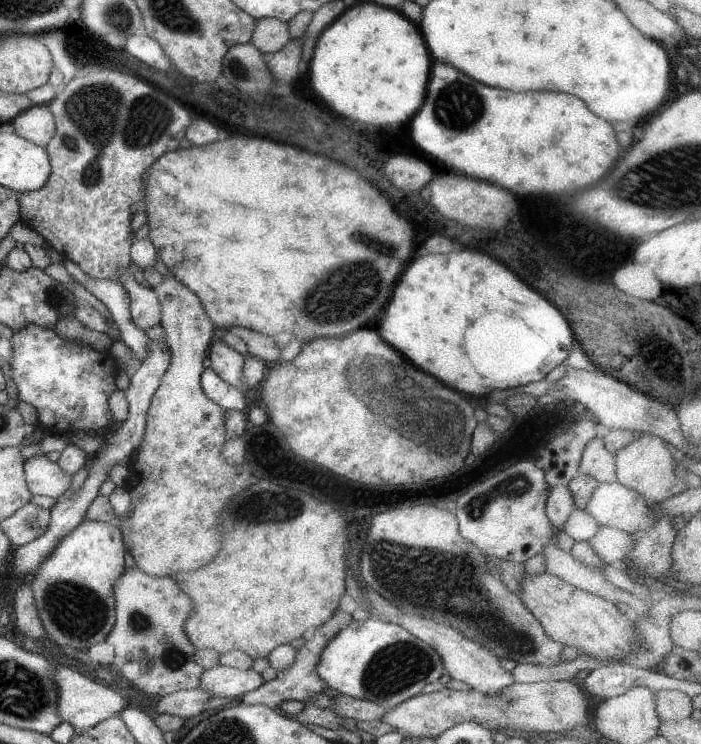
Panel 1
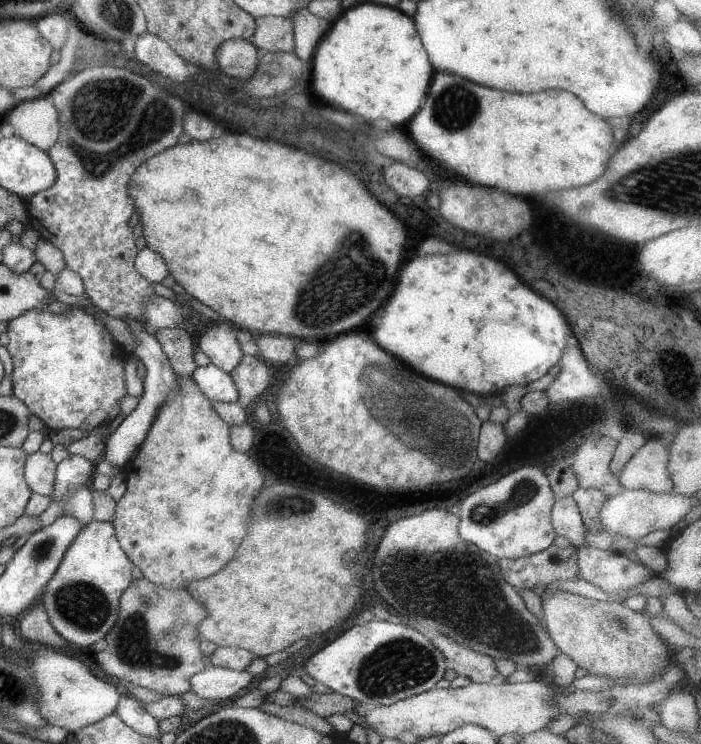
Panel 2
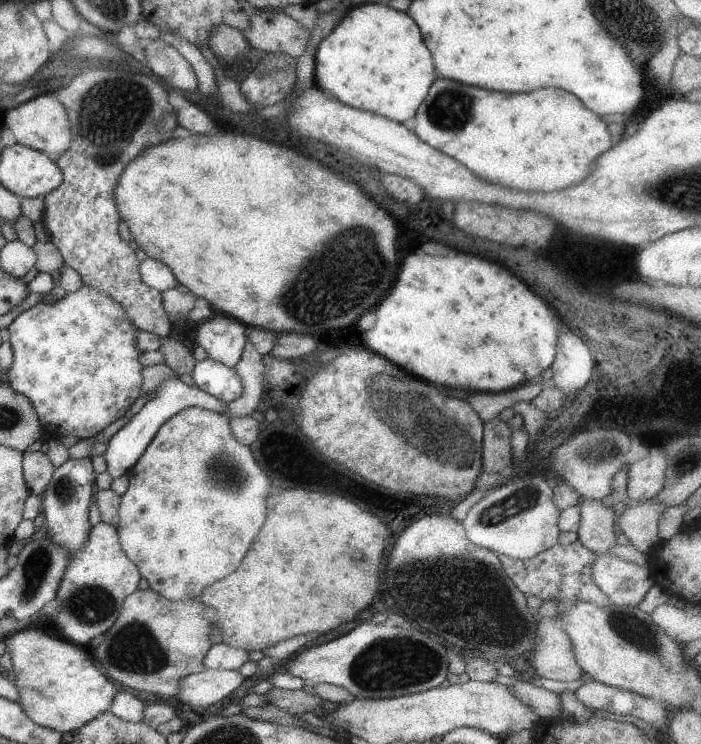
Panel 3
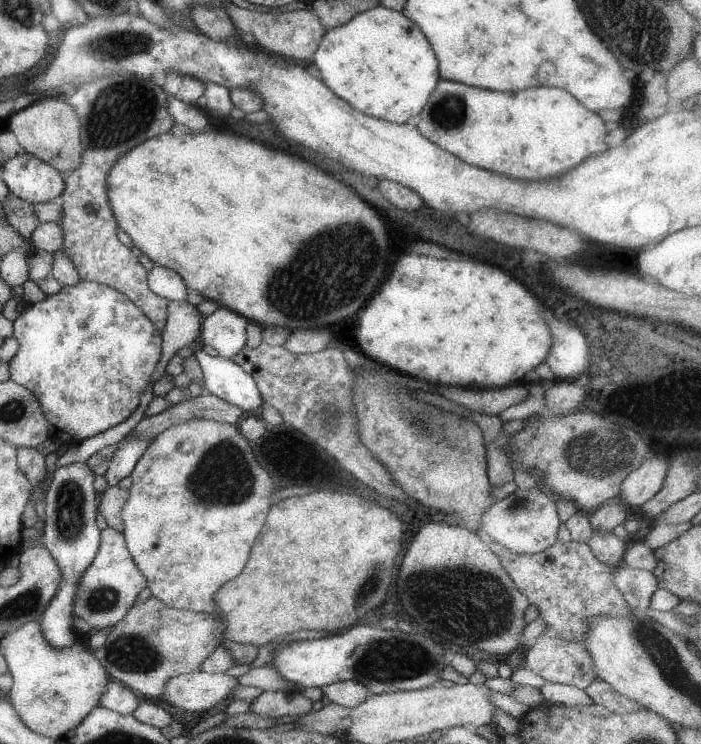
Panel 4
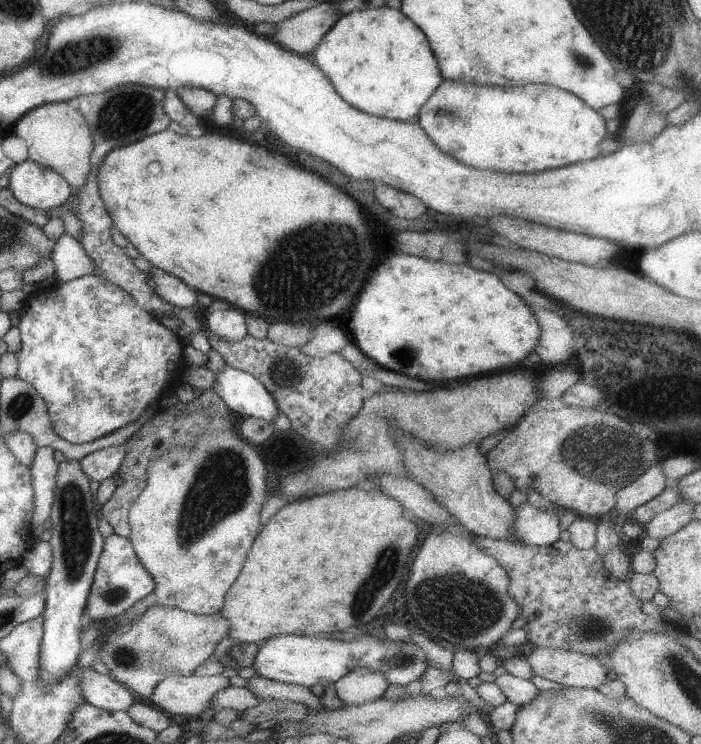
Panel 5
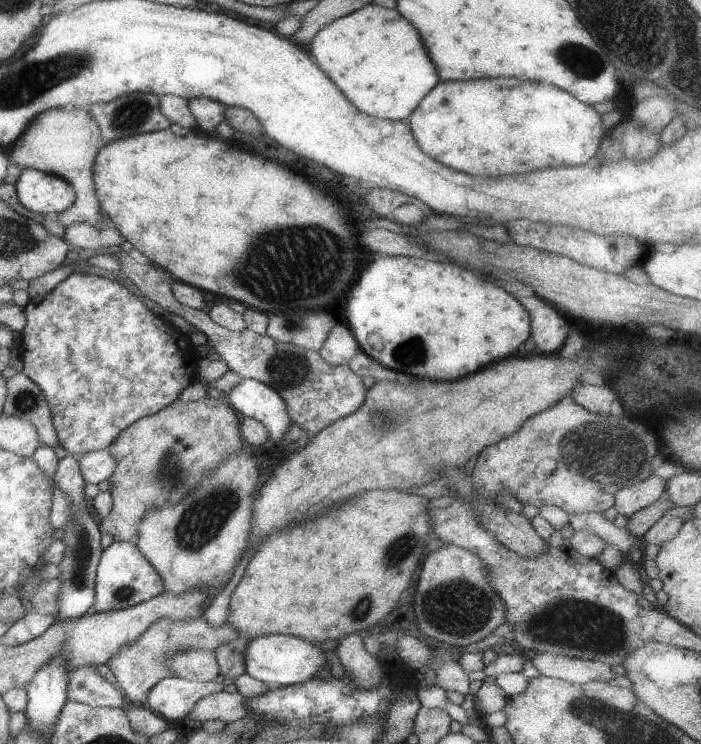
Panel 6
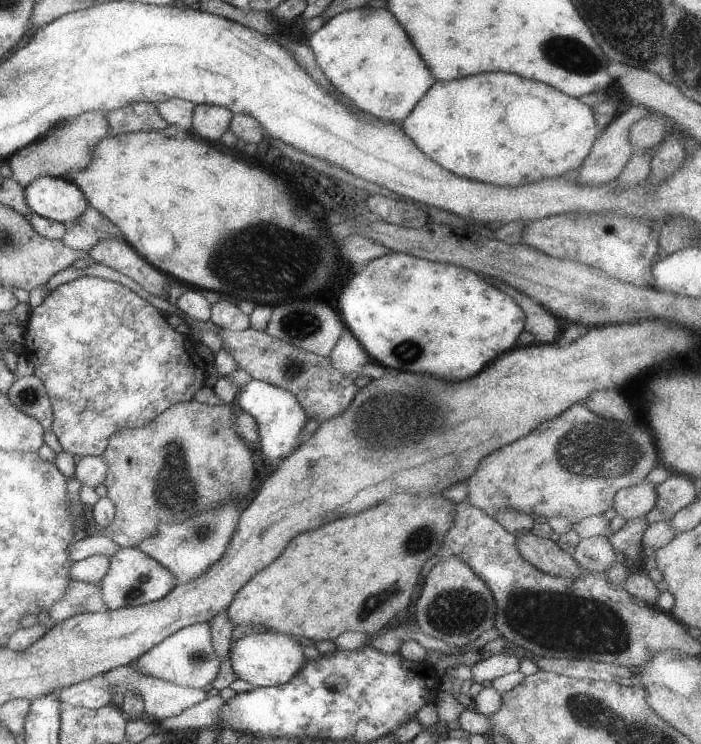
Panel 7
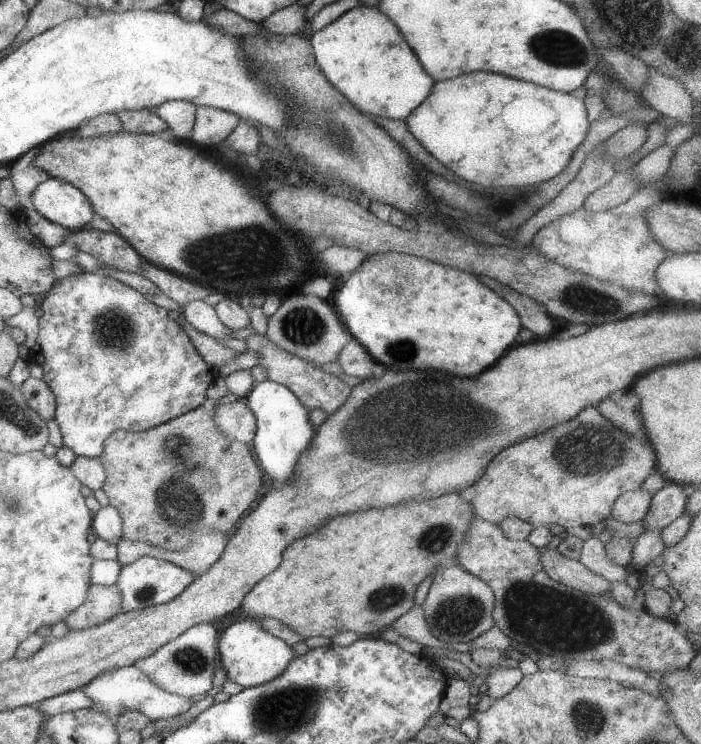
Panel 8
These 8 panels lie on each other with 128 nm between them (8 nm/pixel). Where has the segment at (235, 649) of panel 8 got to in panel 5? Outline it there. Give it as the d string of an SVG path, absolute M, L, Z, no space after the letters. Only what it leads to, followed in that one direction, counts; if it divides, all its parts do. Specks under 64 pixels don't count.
M355 631L352 642L332 640L325 636L280 635L261 643L256 653L253 668L258 676L281 683L304 685L309 689L316 684L328 686L356 667L366 667L382 672L389 685L407 686L419 680L428 668L426 652L412 642L401 643L366 635Z

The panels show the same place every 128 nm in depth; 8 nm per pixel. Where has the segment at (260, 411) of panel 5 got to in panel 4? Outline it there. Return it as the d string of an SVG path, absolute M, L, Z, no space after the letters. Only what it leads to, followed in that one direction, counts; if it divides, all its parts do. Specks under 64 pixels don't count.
M203 350L195 352L203 372L203 384L207 394L241 408L245 414L257 410L263 398L251 374L248 374L232 359L211 356Z

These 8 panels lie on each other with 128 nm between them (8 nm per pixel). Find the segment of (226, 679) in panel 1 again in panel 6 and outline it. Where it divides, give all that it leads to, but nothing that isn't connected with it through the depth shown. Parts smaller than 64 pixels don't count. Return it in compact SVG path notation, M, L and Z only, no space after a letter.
M178 676L165 677L149 692L146 703L153 712L168 720L183 719L206 696L223 691L220 682L193 682Z

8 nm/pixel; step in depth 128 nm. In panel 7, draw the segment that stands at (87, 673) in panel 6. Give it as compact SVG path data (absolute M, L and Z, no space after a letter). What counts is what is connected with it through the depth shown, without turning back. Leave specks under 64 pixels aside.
M99 680L80 681L75 685L60 689L57 697L64 707L72 705L97 709L112 704L112 694L102 688Z

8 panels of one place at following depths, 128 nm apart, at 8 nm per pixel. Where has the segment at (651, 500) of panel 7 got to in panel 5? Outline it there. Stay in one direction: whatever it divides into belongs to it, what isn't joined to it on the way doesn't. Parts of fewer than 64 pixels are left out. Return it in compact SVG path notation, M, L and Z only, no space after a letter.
M660 462L652 465L634 482L617 492L617 501L613 513L629 516L633 510L658 496L668 484L667 476L664 474Z

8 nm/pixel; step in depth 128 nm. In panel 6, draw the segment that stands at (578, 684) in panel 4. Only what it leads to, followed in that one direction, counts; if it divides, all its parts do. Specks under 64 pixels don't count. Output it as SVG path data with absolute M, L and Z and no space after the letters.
M536 653L532 663L540 675L566 680L570 684L593 681L606 683L616 677L609 664L592 659L578 659L553 653Z

